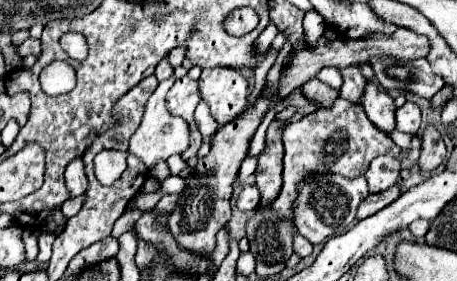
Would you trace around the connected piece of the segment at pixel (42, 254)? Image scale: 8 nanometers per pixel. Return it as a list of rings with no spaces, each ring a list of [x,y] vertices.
[[[42,231],[38,236],[38,262],[48,262],[50,260],[50,252],[56,236],[49,231]]]

